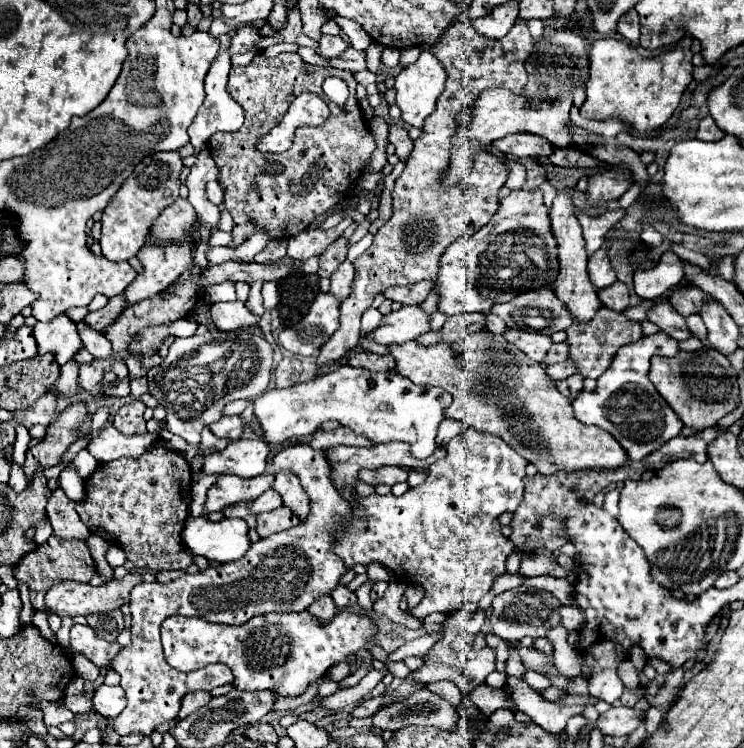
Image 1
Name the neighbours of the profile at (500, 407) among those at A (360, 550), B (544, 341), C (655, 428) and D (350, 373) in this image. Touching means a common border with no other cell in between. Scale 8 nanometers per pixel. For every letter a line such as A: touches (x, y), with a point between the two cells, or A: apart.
A: touches (501, 439)
B: touches (520, 349)
C: touches (601, 429)
D: touches (431, 385)

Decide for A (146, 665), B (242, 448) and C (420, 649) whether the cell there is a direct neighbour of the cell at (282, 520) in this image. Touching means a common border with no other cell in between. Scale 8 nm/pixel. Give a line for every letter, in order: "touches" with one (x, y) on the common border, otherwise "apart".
A: touches (280, 531)
B: apart
C: apart

